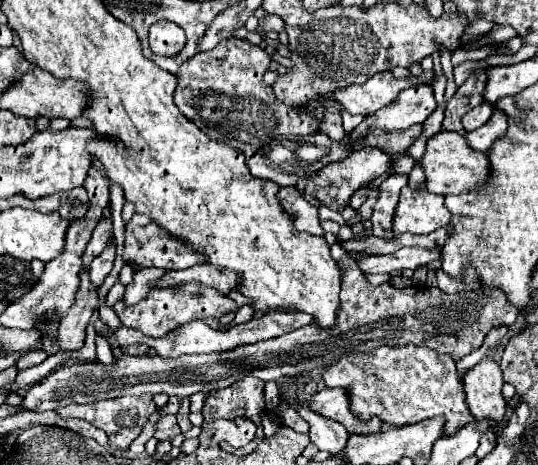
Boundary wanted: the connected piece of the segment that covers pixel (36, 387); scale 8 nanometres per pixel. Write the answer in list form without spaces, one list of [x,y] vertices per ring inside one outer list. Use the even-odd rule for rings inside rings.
[[[342,244],[332,246],[332,256],[340,264],[342,270],[342,292],[340,292],[340,302],[342,308],[338,312],[338,322],[332,330],[322,330],[318,326],[304,326],[298,328],[290,334],[282,334],[278,338],[270,338],[266,342],[256,342],[256,344],[246,344],[238,346],[228,352],[220,354],[194,354],[194,356],[178,356],[178,358],[158,358],[158,356],[122,356],[116,364],[68,364],[68,366],[58,366],[54,372],[50,372],[44,380],[36,382],[30,386],[30,390],[24,394],[22,406],[32,410],[32,412],[46,412],[54,410],[58,406],[66,406],[70,402],[74,404],[86,404],[92,400],[106,400],[106,398],[116,398],[116,396],[126,396],[126,394],[158,394],[164,392],[168,396],[192,396],[196,392],[210,392],[210,390],[220,390],[232,386],[236,380],[246,378],[246,376],[256,376],[264,382],[268,380],[280,380],[282,376],[298,376],[300,372],[324,372],[330,368],[330,364],[338,362],[346,354],[368,354],[376,350],[378,346],[430,346],[438,352],[450,354],[454,360],[464,358],[466,354],[474,352],[476,348],[482,346],[484,336],[488,334],[490,328],[494,326],[512,326],[518,318],[518,310],[508,304],[506,294],[498,288],[482,288],[478,292],[462,292],[462,294],[444,294],[440,288],[432,286],[414,286],[414,288],[396,288],[388,282],[380,286],[372,286],[366,278],[364,272],[358,268],[354,260],[346,254]]]

